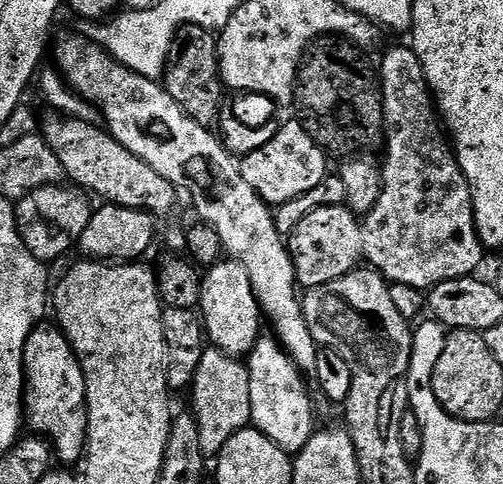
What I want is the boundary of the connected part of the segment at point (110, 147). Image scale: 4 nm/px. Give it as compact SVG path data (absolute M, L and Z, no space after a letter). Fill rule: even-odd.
M49 112L49 114L40 119L39 133L44 138L45 143L52 148L59 162L64 168L66 179L76 187L101 197L108 205L119 207L135 208L136 210L145 210L154 217L160 218L172 212L173 200L179 195L178 187L173 186L170 181L163 179L155 169L143 160L129 152L127 148L115 140L108 129L96 126L96 121L86 120L84 118L71 118L60 112Z

